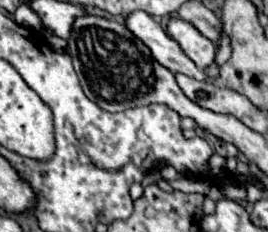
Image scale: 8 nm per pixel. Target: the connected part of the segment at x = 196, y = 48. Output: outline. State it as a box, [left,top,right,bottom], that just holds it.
[166,17,216,69]

